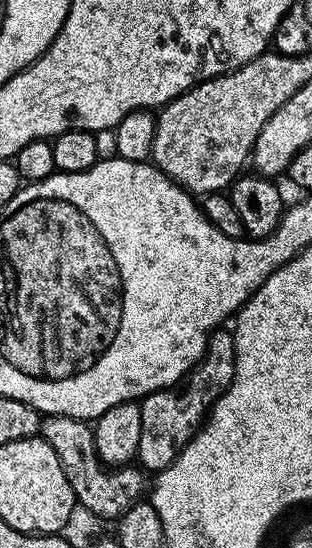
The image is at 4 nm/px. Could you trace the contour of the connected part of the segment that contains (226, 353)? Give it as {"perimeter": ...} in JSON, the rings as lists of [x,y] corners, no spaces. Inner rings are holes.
{"perimeter":[[[218,330],[209,335],[203,358],[185,379],[140,401],[143,434],[139,434],[135,460],[146,473],[156,474],[172,466],[177,455],[189,445],[193,435],[210,415],[216,400],[231,386],[236,365],[237,351],[232,331]]]}

